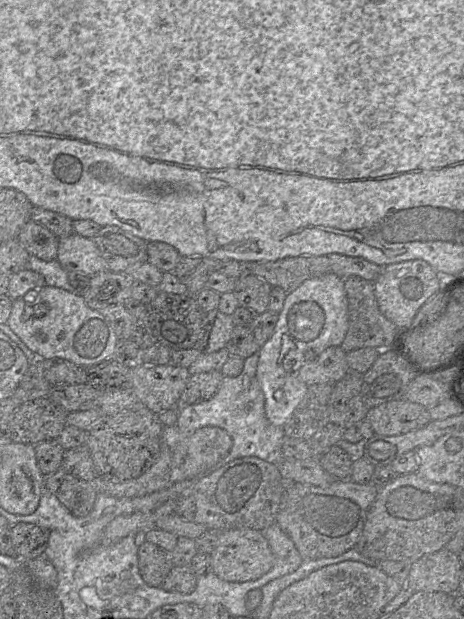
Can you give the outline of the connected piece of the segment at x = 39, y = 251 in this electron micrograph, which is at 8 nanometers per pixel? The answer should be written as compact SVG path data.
M30 220L19 232L17 240L31 256L45 261L56 260L59 237L44 225Z

